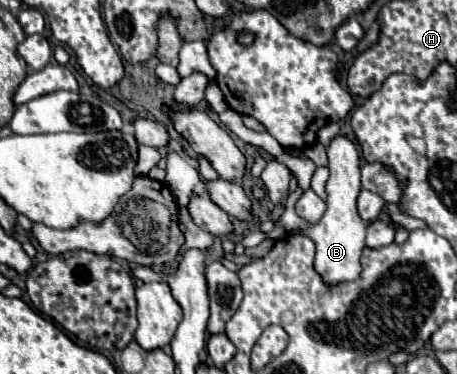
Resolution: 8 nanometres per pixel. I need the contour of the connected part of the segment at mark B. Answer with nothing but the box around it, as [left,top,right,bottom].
[290,135,366,285]

